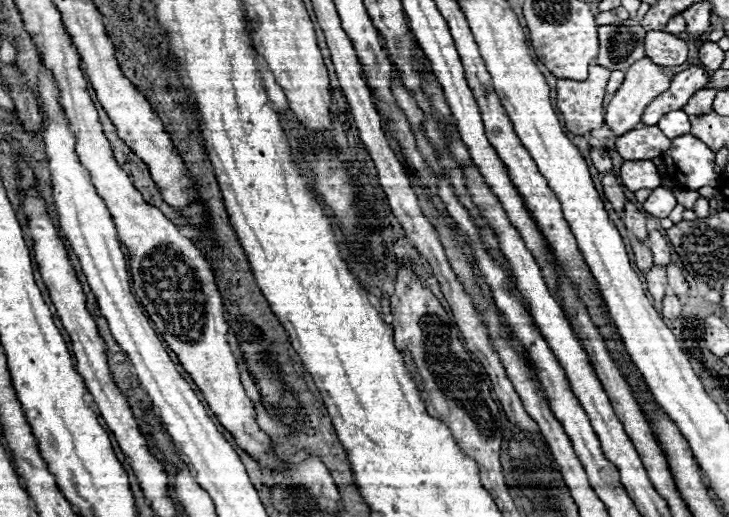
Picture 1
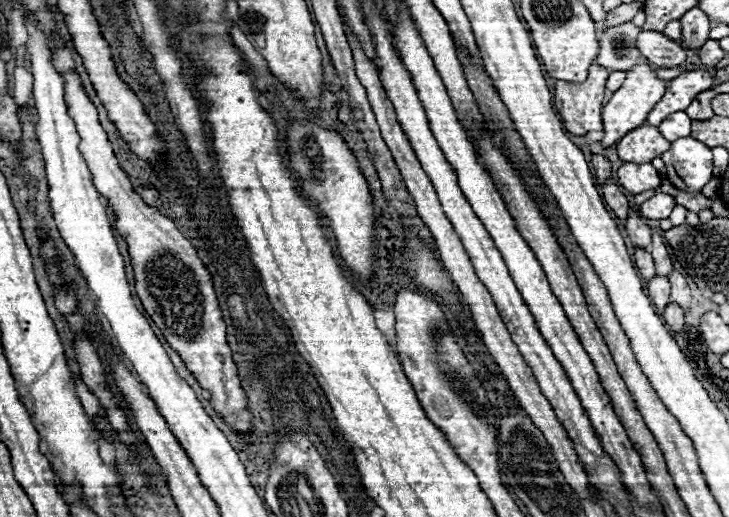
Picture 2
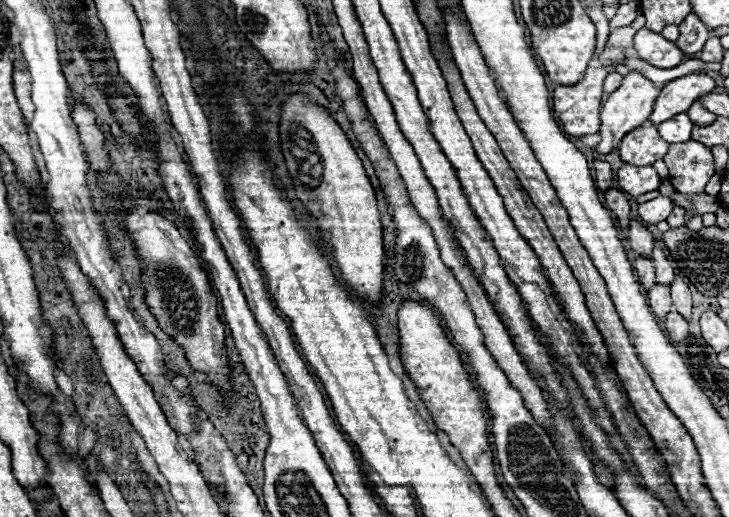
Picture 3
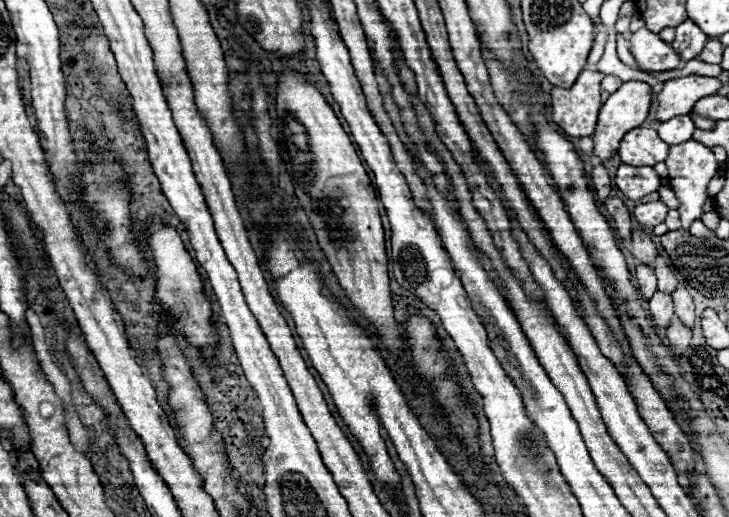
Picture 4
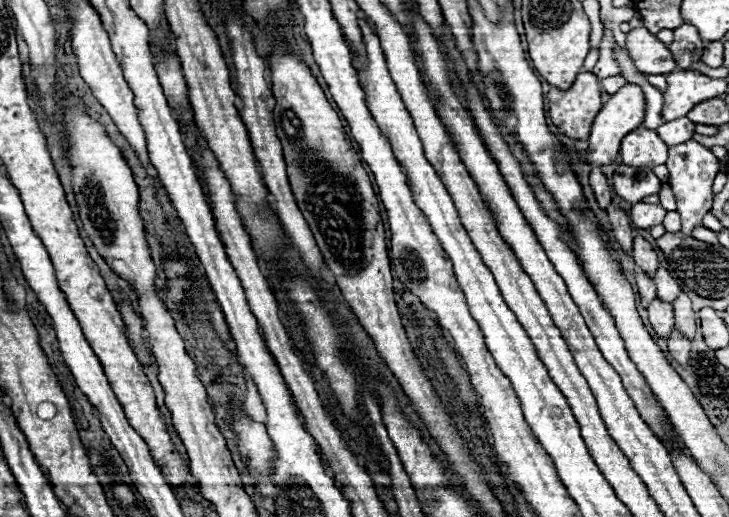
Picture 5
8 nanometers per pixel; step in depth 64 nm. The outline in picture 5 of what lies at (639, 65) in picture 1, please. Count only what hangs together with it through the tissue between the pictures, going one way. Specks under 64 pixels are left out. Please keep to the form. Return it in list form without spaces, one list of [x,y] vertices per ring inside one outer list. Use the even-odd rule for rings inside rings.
[[[626,84],[622,86],[616,94],[610,96],[610,100],[602,106],[602,110],[596,114],[592,130],[590,130],[590,146],[586,150],[586,162],[594,164],[594,166],[608,166],[614,164],[614,156],[618,156],[620,150],[620,142],[622,138],[636,130],[640,124],[644,122],[644,94],[640,90],[640,86],[636,84]]]

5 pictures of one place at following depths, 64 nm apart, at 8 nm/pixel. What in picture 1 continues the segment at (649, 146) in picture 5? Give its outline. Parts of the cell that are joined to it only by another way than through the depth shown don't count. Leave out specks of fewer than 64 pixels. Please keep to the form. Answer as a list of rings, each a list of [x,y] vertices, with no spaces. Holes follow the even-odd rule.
[[[638,126],[616,138],[616,150],[624,160],[652,160],[670,148],[670,140],[658,126]]]

